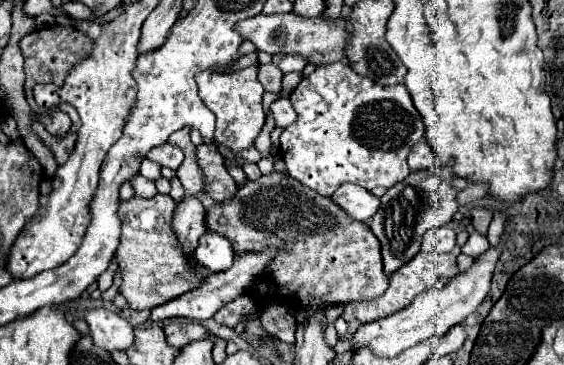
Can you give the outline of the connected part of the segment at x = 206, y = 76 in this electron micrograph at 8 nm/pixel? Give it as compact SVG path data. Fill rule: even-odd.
M257 65L241 69L233 75L219 75L219 73L211 73L211 71L201 71L195 77L197 77L195 81L199 87L201 101L217 117L215 141L221 145L227 145L231 151L249 149L265 123L263 85L257 79Z

